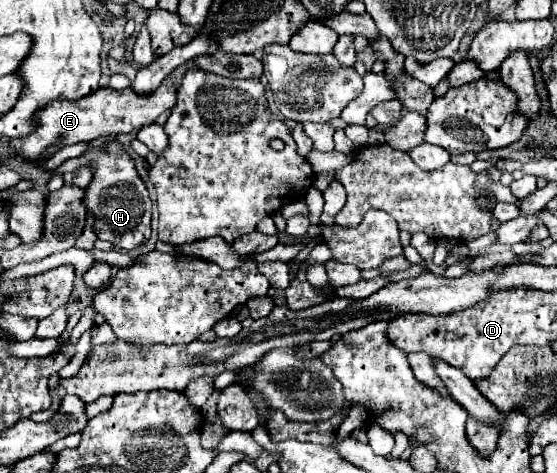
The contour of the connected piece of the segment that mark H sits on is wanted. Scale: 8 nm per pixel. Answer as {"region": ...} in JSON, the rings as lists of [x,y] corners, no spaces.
{"region":[[[111,139],[103,145],[87,149],[77,159],[67,159],[53,174],[75,171],[80,167],[91,167],[93,179],[87,185],[87,209],[95,215],[95,235],[103,241],[111,241],[119,249],[133,249],[145,241],[145,233],[151,233],[151,199],[149,191],[135,169],[135,159],[125,151],[123,143]]]}

